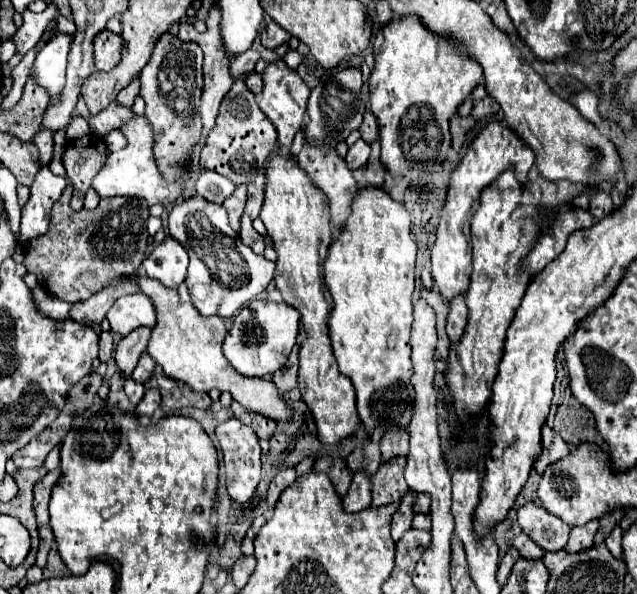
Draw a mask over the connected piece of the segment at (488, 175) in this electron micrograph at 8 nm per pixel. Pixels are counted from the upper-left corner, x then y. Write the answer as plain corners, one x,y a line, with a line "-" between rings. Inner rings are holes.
494,121
494,123
488,123
480,131
480,135
470,143
468,153
452,169
448,199
442,209
442,219
438,225
436,243
432,247
432,277
438,287
438,293
442,295
442,299
446,303
458,295
466,295
468,285
470,285
472,247
470,247
468,223
480,205
480,193
488,185
492,185
498,179
498,175
502,171
506,171
510,165
516,167
516,179
520,185
524,185
528,171
534,165
534,153
530,147
524,145
524,141
518,139
518,135
512,129

